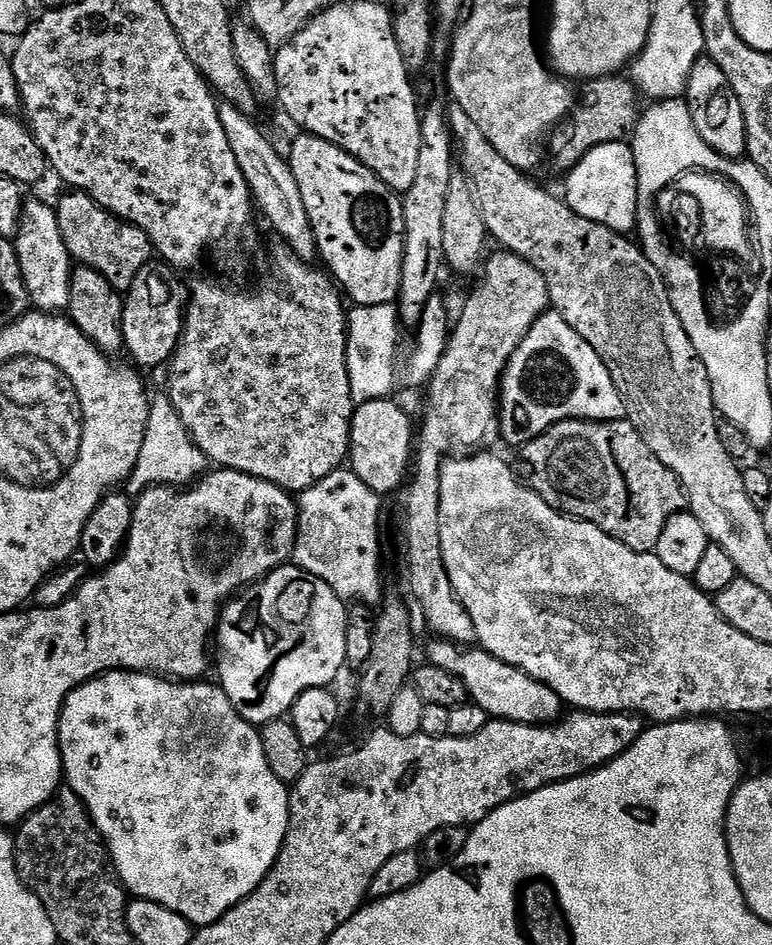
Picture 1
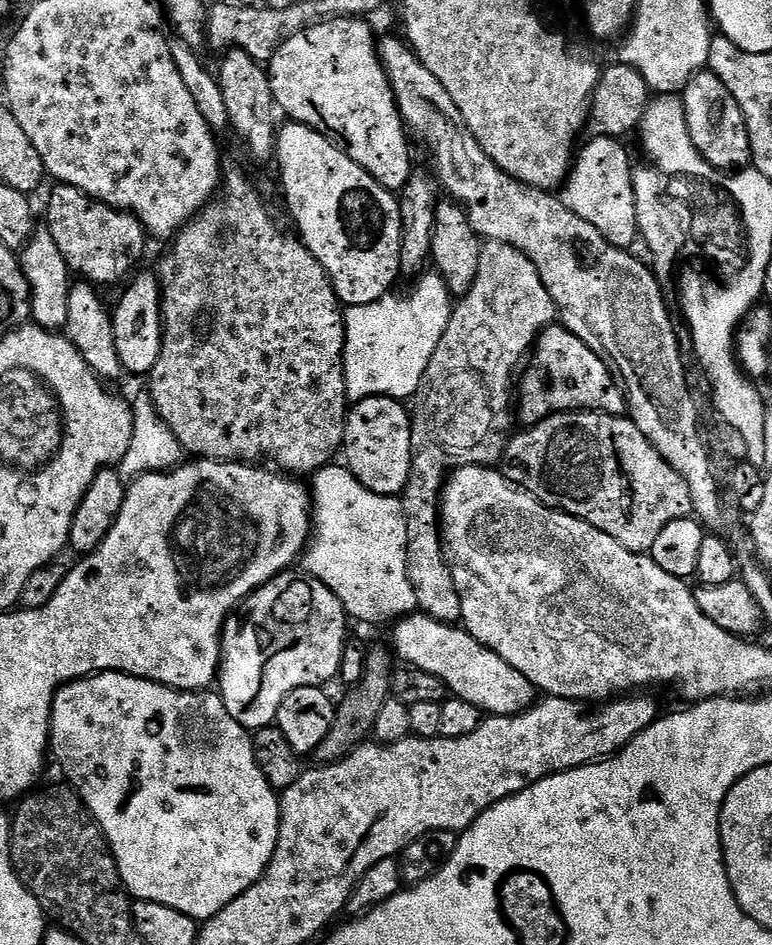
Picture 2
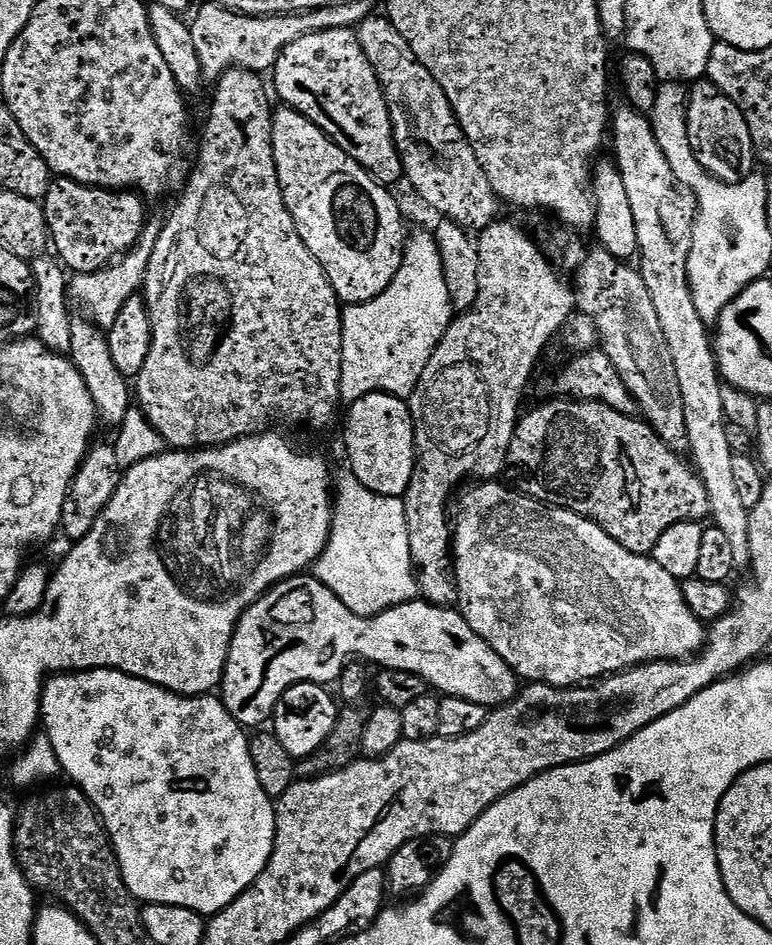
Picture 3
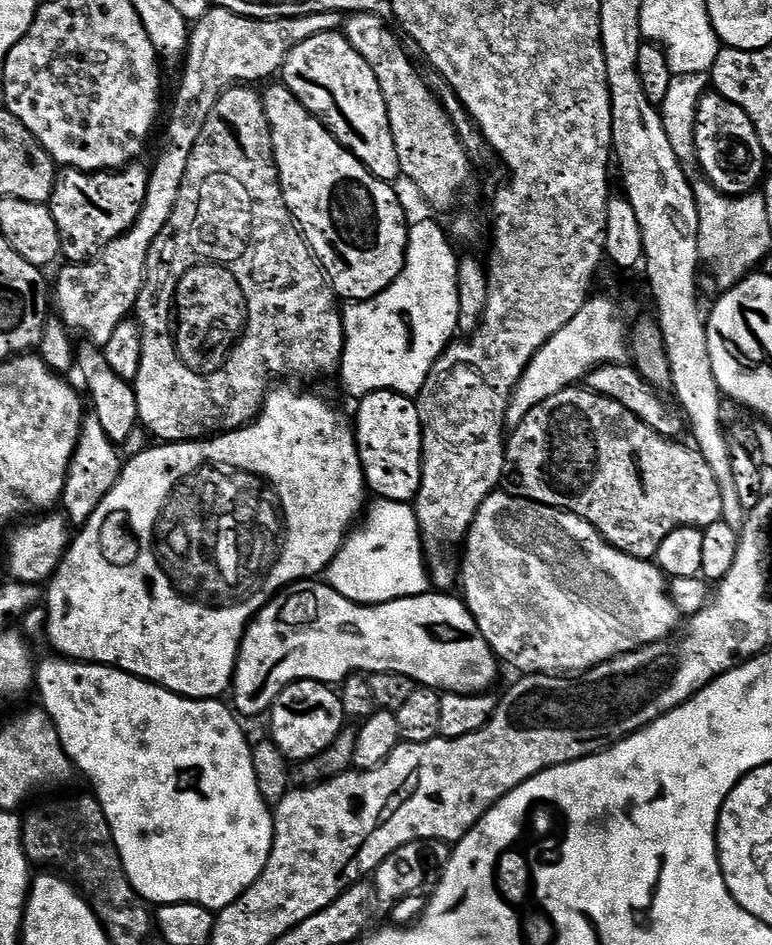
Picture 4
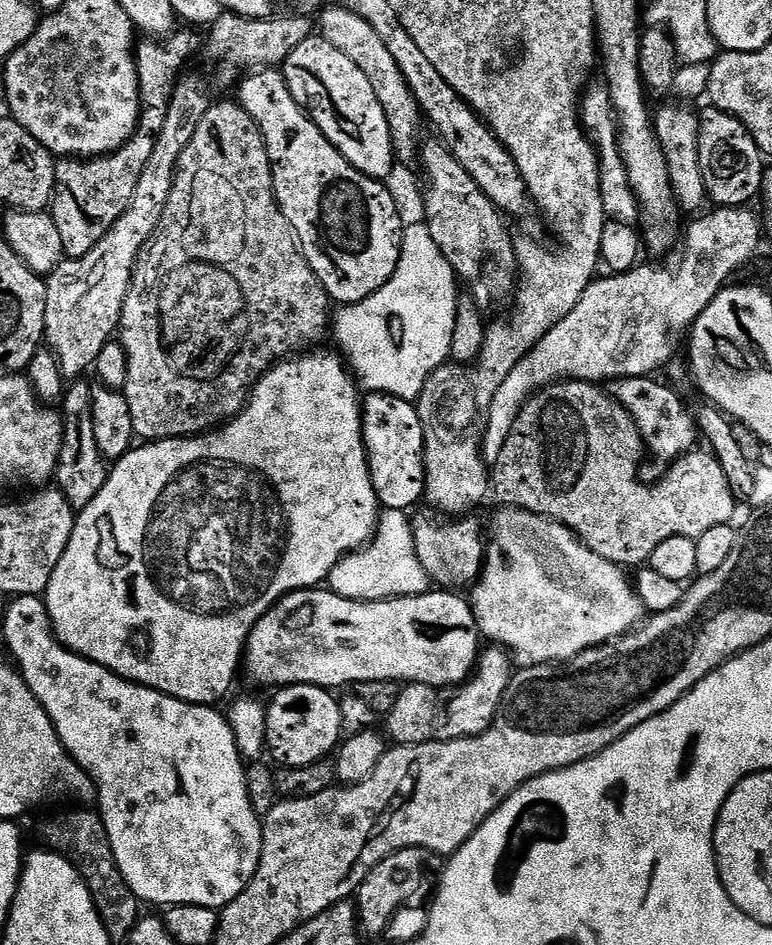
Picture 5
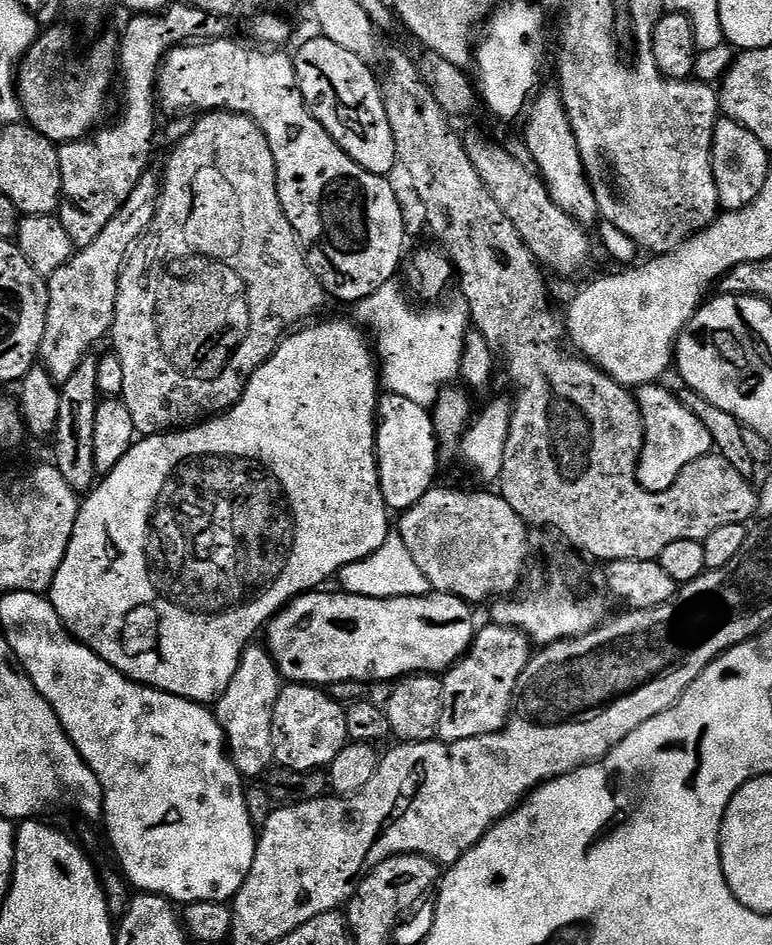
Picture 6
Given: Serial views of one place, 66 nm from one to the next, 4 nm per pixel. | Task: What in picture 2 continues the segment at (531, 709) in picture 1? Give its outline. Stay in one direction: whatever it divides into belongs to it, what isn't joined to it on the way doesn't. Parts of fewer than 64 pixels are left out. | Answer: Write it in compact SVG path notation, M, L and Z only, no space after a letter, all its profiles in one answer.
M409 614L393 628L396 629L392 632L391 647L404 664L412 664L426 674L434 674L434 678L442 678L455 699L478 706L481 713L513 716L536 703L538 689L525 676L518 674L514 666L494 654L494 650L478 643L463 626L443 624L432 616Z

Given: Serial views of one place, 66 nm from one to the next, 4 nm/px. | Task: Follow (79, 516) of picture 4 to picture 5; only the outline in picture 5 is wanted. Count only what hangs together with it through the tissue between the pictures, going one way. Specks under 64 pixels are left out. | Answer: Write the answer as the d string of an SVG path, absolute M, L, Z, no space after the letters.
M76 382L65 391L62 397L64 418L64 441L58 454L54 484L69 500L70 506L79 510L90 506L94 498L98 498L98 490L106 486L109 465L104 455L98 450L98 441L94 439L94 418L92 417L92 388Z

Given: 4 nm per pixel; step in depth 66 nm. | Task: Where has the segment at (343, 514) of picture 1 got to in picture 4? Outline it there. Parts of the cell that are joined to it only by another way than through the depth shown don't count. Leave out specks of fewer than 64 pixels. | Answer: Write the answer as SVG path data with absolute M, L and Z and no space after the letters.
M373 499L328 565L326 582L339 596L355 604L385 604L402 598L422 596L429 591L428 566L424 558L424 545L420 542L415 507L411 503L403 504L397 500Z

